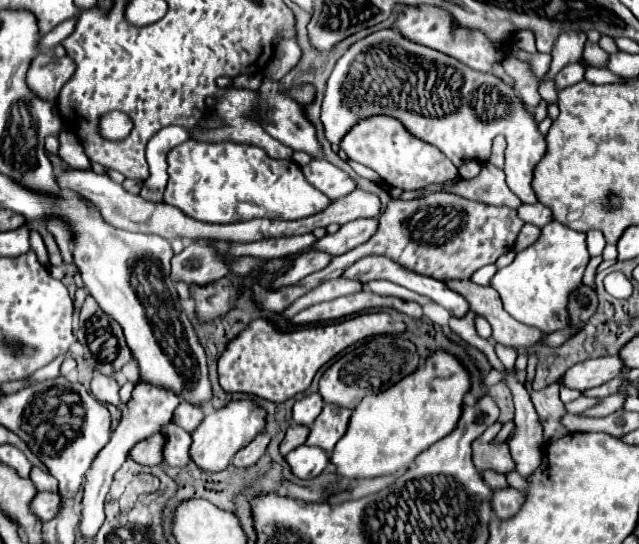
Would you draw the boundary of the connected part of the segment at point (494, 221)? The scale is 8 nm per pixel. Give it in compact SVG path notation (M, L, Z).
M432 193L426 195L424 199L412 199L412 201L392 199L386 211L378 219L378 231L364 245L332 259L328 267L304 277L300 283L292 287L268 291L262 285L254 285L252 291L262 309L280 313L286 307L290 307L298 297L318 287L322 281L340 277L354 261L366 257L368 253L380 253L392 257L406 269L412 269L414 273L428 275L440 281L444 277L470 279L474 271L478 271L488 263L494 263L500 255L508 253L514 247L514 241L522 225L524 221L516 215L514 209L468 201L452 193Z

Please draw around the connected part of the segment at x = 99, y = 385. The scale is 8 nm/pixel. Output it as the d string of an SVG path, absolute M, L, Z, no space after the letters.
M96 373L94 377L92 377L92 381L90 381L90 391L92 391L92 395L98 399L98 401L102 401L102 403L112 403L112 405L120 405L120 395L118 395L118 383L116 383L116 379L112 379L112 377L106 377L106 375L100 375L100 373Z

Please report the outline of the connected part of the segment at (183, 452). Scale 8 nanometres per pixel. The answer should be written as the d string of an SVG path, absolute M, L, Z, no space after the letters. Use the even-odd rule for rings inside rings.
M174 423L164 427L164 433L168 433L168 445L164 447L164 461L172 467L190 465L192 463L192 457L190 457L192 437L190 437L190 433L180 429Z

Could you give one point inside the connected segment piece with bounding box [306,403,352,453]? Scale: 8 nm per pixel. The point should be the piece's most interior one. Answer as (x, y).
(326, 431)

